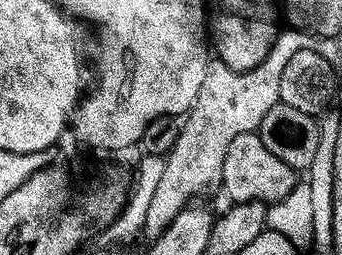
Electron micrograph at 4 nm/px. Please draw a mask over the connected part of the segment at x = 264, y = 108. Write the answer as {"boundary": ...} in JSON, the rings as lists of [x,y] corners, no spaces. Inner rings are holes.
{"boundary":[[[288,32],[278,36],[265,62],[249,73],[234,73],[219,59],[210,60],[209,70],[203,79],[203,91],[199,91],[196,105],[184,118],[185,126],[173,150],[164,158],[166,170],[148,210],[144,230],[146,234],[165,233],[167,227],[179,219],[181,212],[196,202],[193,201],[196,197],[216,190],[223,179],[223,163],[227,163],[227,151],[231,151],[231,143],[235,143],[239,135],[258,132],[263,119],[267,119],[273,108],[281,104],[279,86],[283,80],[283,71],[291,55],[307,45],[300,32]]]}

